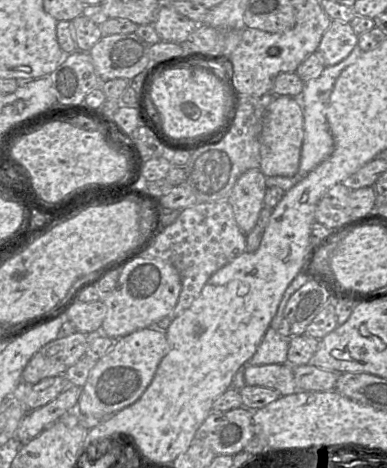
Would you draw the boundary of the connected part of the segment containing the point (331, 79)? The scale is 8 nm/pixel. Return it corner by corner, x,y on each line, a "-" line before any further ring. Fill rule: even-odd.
358,44
354,47
352,52
341,62
332,66
326,66
322,73
310,79
304,84
304,89
300,95
300,102
303,108
304,116
304,137
301,149
301,157
298,171
295,175
287,176
268,176
266,177
266,187
278,186
285,192
292,188
295,184
301,181
308,175
316,166
324,161
333,151
334,140
329,129
328,121
326,118
326,108
328,106
329,97
334,87
334,84
341,74
341,72
353,64
361,55
363,51

